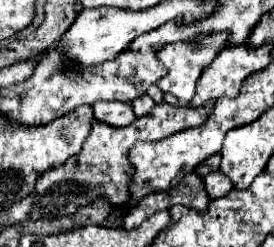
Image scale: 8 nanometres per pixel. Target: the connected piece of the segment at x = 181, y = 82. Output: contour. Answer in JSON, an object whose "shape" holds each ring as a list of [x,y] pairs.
{"shape":[[[206,33],[206,35],[196,35],[194,39],[186,39],[186,41],[178,41],[178,43],[172,43],[172,45],[164,45],[158,51],[158,59],[168,69],[168,75],[158,81],[158,87],[164,93],[176,95],[182,105],[188,105],[192,101],[192,97],[194,97],[194,91],[196,91],[194,87],[196,87],[196,81],[200,79],[200,73],[226,47],[230,47],[230,33]]]}

